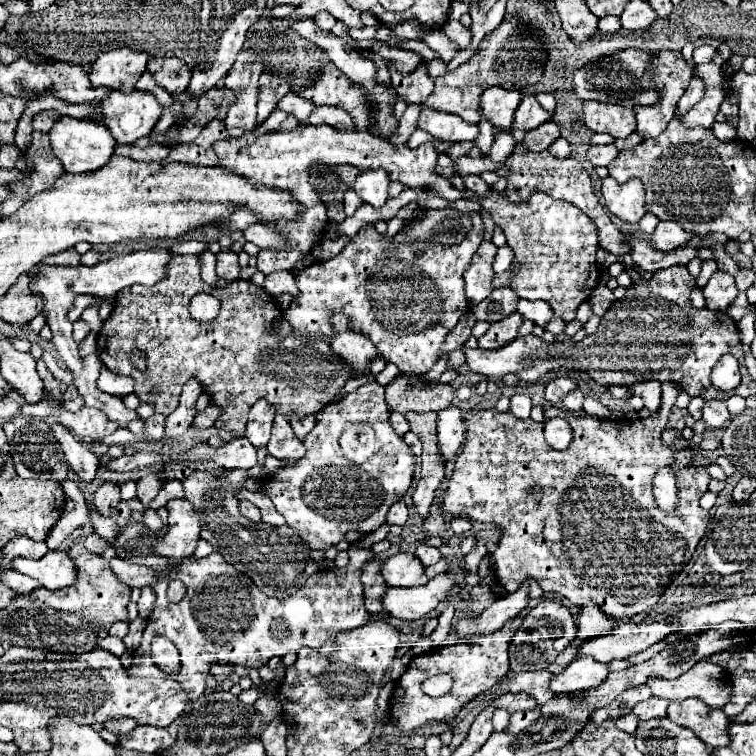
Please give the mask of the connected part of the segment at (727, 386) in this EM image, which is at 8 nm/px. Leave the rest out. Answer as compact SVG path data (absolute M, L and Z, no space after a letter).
M723 355L711 373L711 385L719 391L733 391L741 383L741 373L737 359L733 355Z

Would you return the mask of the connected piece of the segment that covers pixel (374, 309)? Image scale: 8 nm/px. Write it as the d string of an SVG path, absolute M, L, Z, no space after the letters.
M477 211L467 213L473 227L465 239L457 245L439 245L435 241L415 241L415 243L397 243L393 237L381 235L375 231L375 225L365 225L359 233L343 247L339 255L331 261L317 261L299 271L297 287L299 295L285 311L287 321L293 331L305 337L335 337L335 327L331 315L341 313L349 319L349 329L353 333L369 337L379 355L387 363L395 363L403 373L425 375L435 365L439 351L445 343L445 337L453 331L463 315L469 313L469 301L465 297L463 273L471 267L471 259L483 241L483 221Z

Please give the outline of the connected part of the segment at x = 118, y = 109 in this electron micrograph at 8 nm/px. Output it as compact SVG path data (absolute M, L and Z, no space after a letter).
M113 91L101 105L99 123L107 125L119 143L133 143L145 133L153 131L161 119L163 105L149 91Z

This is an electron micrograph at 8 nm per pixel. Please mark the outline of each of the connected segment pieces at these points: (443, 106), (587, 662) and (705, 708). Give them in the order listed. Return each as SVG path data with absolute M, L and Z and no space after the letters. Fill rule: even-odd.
M505 19L493 33L489 33L489 37L485 37L485 41L481 41L481 49L467 63L445 73L443 77L437 77L435 89L427 97L427 101L409 105L405 109L405 113L399 121L397 137L393 139L395 145L401 145L401 143L405 145L409 141L411 133L417 129L417 121L419 121L419 115L423 109L435 109L435 111L443 111L443 113L459 113L459 117L463 117L465 121L479 123L477 105L479 105L481 93L487 87L499 85L503 89L521 89L527 85L535 85L543 73L545 53L543 53L543 47L537 43L537 39L515 39L519 35L525 35L525 25L519 19Z
M577 657L563 673L551 679L549 689L553 693L575 693L583 689L593 689L601 681L605 681L609 673L607 663L597 663L591 657Z
M699 699L671 701L667 717L681 727L689 727L709 747L729 745L727 715L721 709L713 709Z

